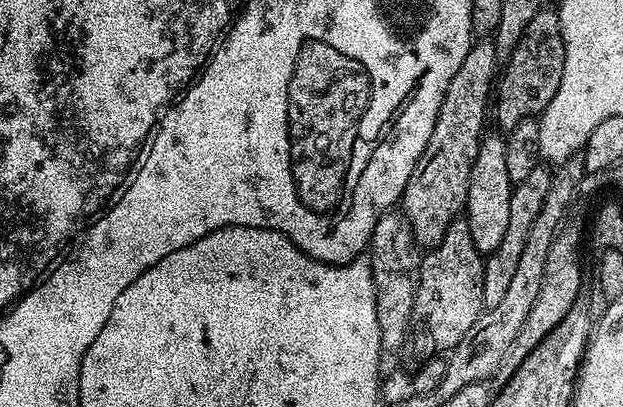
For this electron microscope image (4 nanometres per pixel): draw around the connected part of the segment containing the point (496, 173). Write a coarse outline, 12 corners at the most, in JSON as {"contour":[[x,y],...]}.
{"contour":[[505,137],[481,138],[464,208],[471,239],[493,253],[515,184]]}

